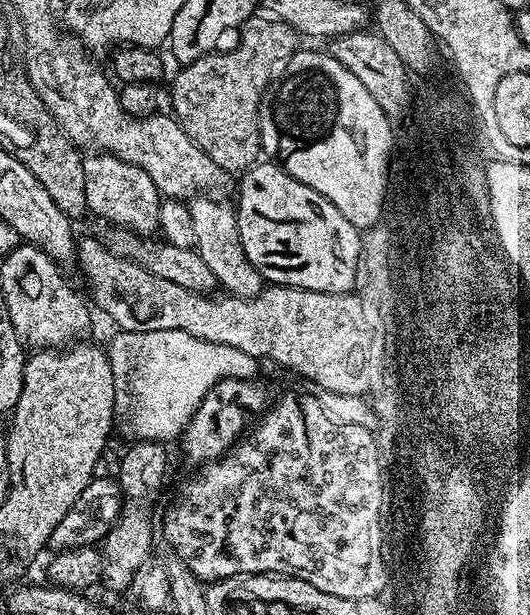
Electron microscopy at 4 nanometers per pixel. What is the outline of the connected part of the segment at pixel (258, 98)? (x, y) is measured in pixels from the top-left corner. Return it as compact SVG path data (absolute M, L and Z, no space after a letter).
M266 19L246 20L241 26L242 32L244 31L243 37L240 38L239 45L232 52L216 50L210 56L197 58L197 62L182 65L178 69L179 73L175 76L173 88L175 109L173 112L179 123L182 124L184 134L198 148L205 150L205 154L209 154L209 158L213 158L213 162L217 162L228 174L246 173L260 163L259 147L262 146L263 140L259 137L259 107L263 104L263 91L267 87L270 89L276 83L281 70L286 69L288 60L297 51L295 29L285 20Z

